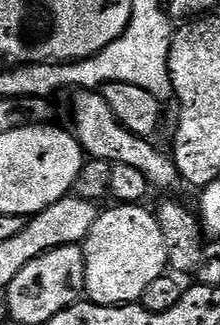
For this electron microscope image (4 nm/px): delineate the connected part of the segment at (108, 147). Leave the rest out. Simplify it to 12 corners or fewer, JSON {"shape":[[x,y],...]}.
{"shape":[[97,92],[75,102],[74,135],[84,153],[133,166],[148,185],[175,188],[174,159],[133,134]]}

